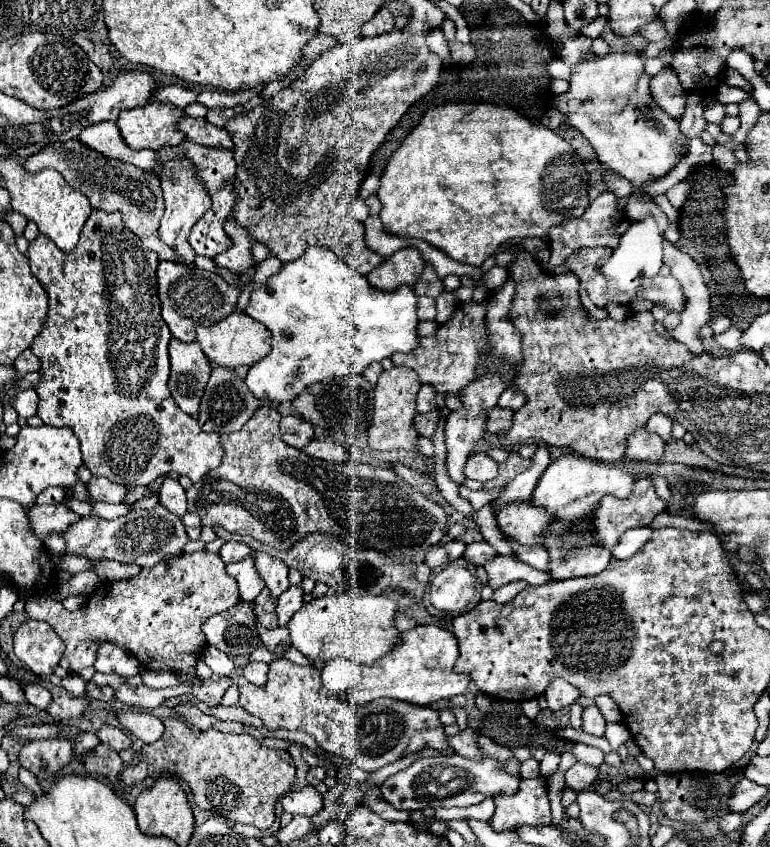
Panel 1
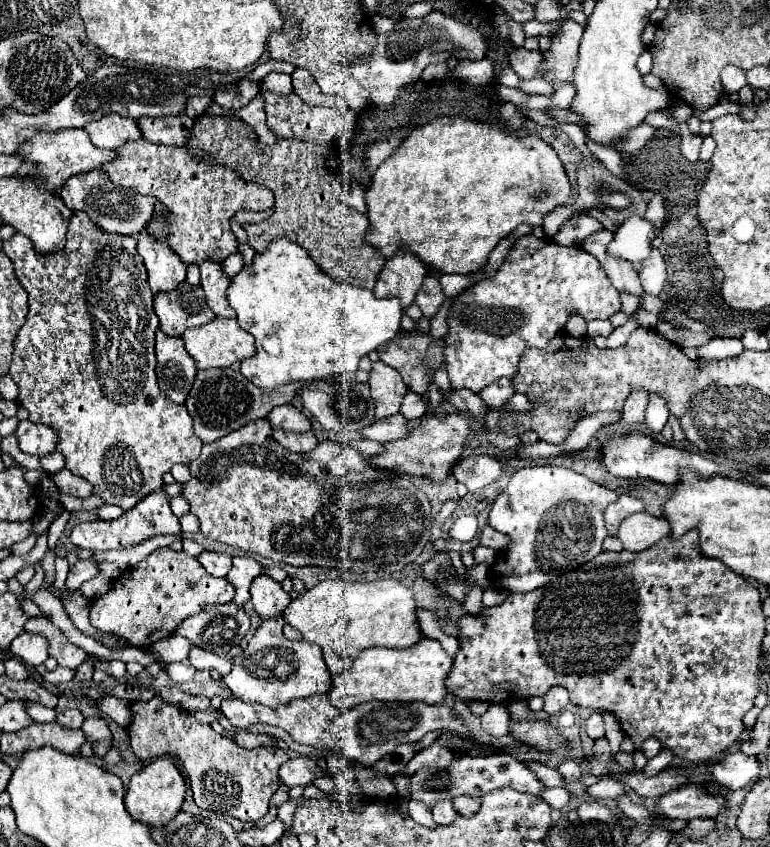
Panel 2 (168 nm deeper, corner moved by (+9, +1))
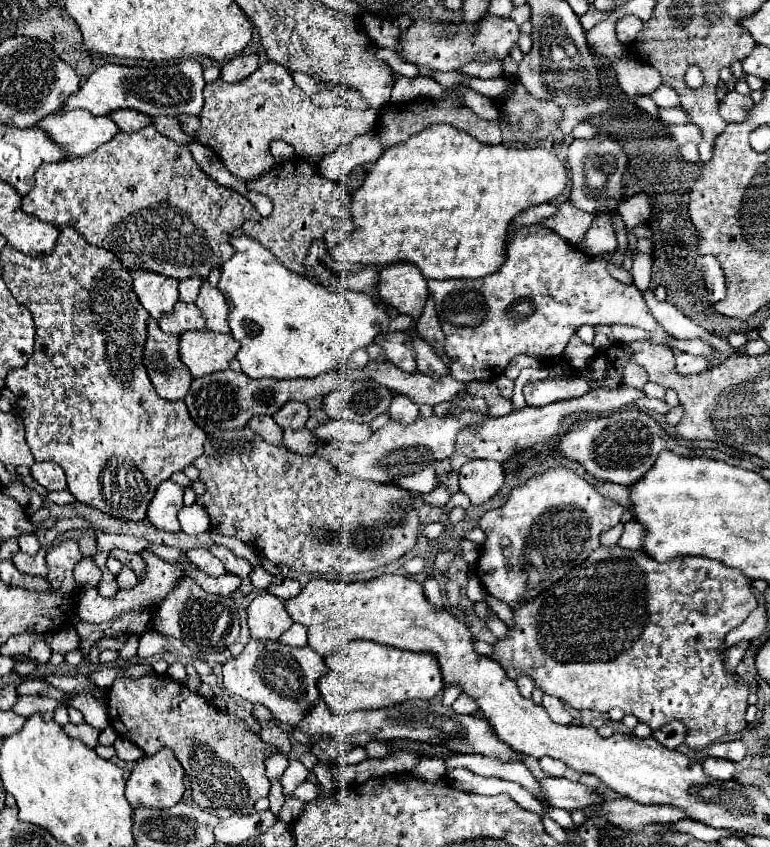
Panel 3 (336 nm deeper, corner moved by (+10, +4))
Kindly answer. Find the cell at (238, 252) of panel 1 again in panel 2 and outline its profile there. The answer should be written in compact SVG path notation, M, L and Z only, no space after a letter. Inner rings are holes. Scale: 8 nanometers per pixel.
M202 262L200 264L200 284L204 288L208 306L216 316L222 318L236 318L236 312L228 306L228 300L224 298L224 290L228 290L228 276L222 270L222 264L218 262Z

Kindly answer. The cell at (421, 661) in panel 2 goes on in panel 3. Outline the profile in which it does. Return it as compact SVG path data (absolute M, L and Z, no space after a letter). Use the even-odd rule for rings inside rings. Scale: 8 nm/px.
M349 641L339 651L333 655L325 657L325 665L329 667L327 675L319 679L319 693L321 699L327 703L331 713L343 715L343 713L353 713L359 709L383 709L395 703L403 703L409 699L433 699L441 689L443 689L443 677L437 659L431 653L411 653L411 651L401 651L395 647L379 645L375 641Z

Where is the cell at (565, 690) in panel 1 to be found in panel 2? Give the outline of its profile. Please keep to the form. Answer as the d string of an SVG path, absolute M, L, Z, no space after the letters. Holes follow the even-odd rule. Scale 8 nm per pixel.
M554 686L552 690L548 690L548 694L544 694L544 712L546 714L556 714L560 710L564 710L564 706L570 702L568 698L568 690Z

